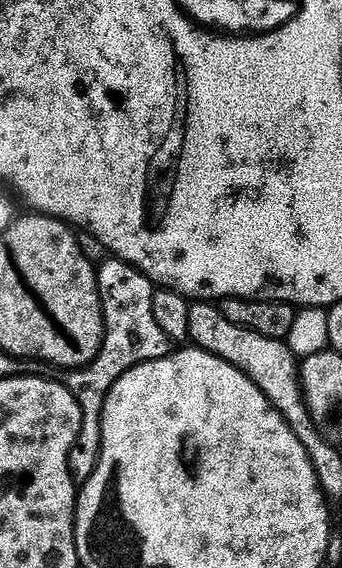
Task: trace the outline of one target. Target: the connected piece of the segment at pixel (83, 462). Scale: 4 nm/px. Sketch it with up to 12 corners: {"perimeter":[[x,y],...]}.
{"perimeter":[[114,256],[98,267],[103,346],[61,378],[83,413],[76,484],[99,459],[103,405],[126,370],[173,343],[153,283]]}

